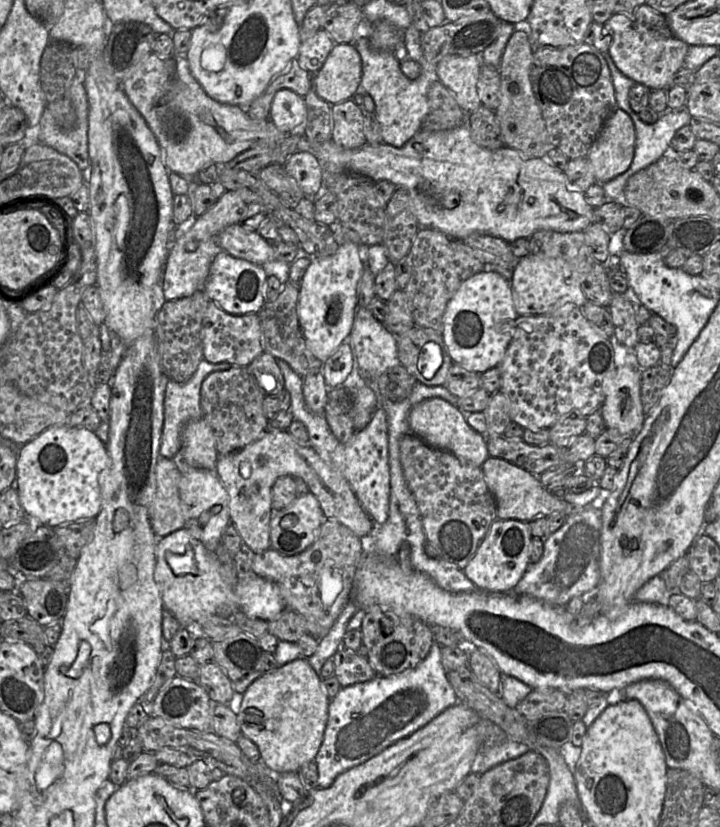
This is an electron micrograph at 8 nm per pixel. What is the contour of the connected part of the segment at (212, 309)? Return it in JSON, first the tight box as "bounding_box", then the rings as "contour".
{"bounding_box":[201,300,263,367],"contour":[[[210,300],[205,312],[201,338],[203,358],[210,363],[227,362],[232,366],[247,367],[263,350],[261,322],[258,313],[234,315],[225,312],[215,301]]]}

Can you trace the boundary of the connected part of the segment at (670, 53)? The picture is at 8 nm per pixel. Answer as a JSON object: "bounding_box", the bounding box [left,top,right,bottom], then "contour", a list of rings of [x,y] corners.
{"bounding_box":[604,4,689,90],"contour":[[[644,4],[632,12],[613,14],[604,25],[612,36],[608,53],[626,77],[651,90],[670,88],[673,77],[683,68],[689,45],[673,34],[663,14]]]}

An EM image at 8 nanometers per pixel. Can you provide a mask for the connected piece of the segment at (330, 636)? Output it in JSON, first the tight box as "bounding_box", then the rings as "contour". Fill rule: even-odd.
{"bounding_box":[307,600,359,676],"contour":[[[349,600],[328,634],[319,641],[317,651],[307,658],[309,664],[319,676],[325,661],[333,657],[342,646],[348,622],[358,609],[359,606],[355,600]]]}

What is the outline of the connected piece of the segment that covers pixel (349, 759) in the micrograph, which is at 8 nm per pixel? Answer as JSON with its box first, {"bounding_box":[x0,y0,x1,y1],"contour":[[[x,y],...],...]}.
{"bounding_box":[314,641,458,788],"contour":[[[434,641],[428,655],[415,668],[398,675],[377,675],[370,681],[342,687],[330,700],[323,741],[314,759],[319,788],[330,787],[341,773],[408,737],[458,703],[442,665],[441,647]]]}

